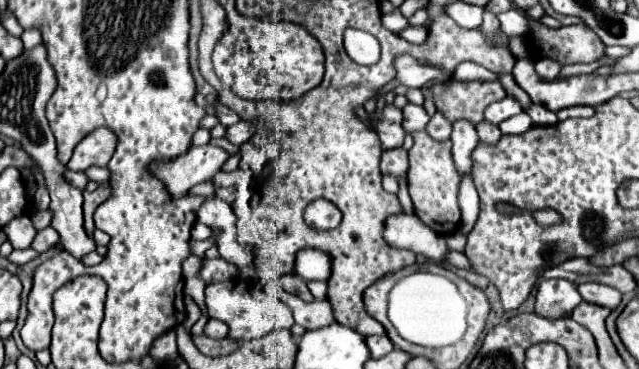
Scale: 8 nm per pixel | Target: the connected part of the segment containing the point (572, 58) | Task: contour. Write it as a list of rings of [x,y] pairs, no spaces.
[[[527,16],[529,32],[527,42],[531,56],[535,58],[551,58],[561,66],[565,64],[591,64],[595,60],[605,58],[605,44],[587,28],[583,22],[563,28],[547,28],[539,20]]]

